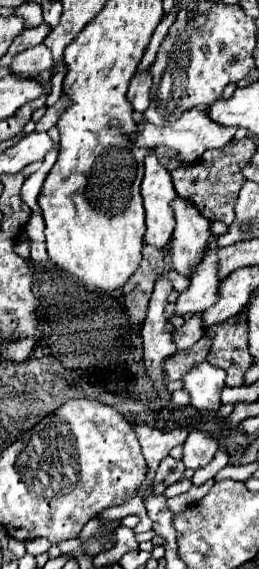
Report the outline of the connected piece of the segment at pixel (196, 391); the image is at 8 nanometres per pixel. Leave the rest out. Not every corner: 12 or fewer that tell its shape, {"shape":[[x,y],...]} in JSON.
{"shape":[[194,364],[182,378],[190,404],[218,410],[226,372]]}

